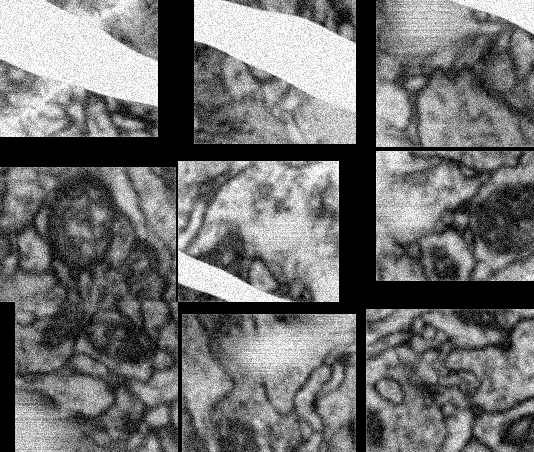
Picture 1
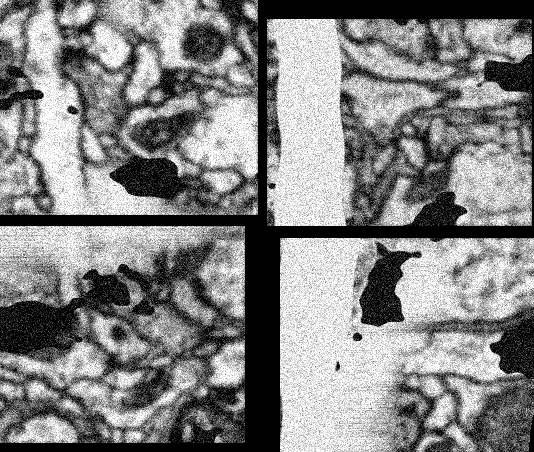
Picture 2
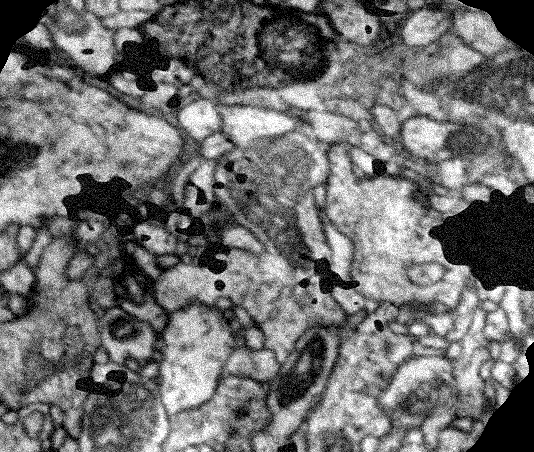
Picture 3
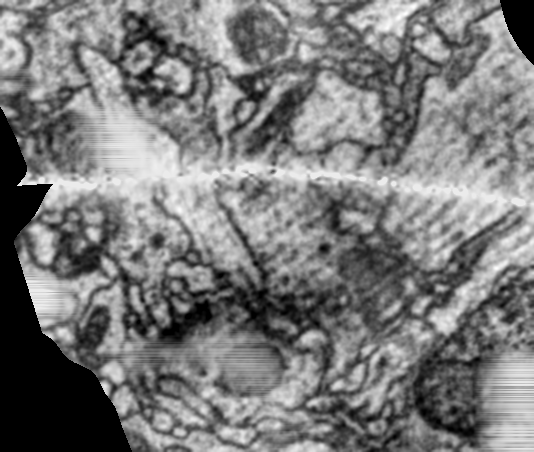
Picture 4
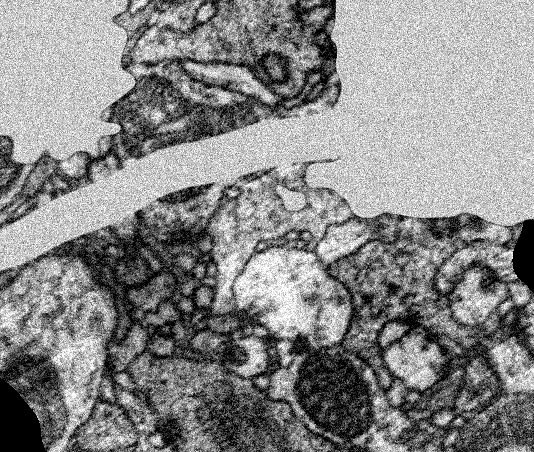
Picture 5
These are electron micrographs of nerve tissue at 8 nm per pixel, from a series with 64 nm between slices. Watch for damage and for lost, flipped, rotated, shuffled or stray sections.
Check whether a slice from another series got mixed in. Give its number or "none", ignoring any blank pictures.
none

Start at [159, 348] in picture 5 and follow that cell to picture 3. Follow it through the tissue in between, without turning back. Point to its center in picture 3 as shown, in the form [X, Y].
[81, 261]

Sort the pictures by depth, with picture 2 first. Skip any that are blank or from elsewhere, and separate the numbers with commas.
2, 4, 1, 3, 5

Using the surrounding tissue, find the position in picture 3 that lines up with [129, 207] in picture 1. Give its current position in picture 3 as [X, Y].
[282, 94]

